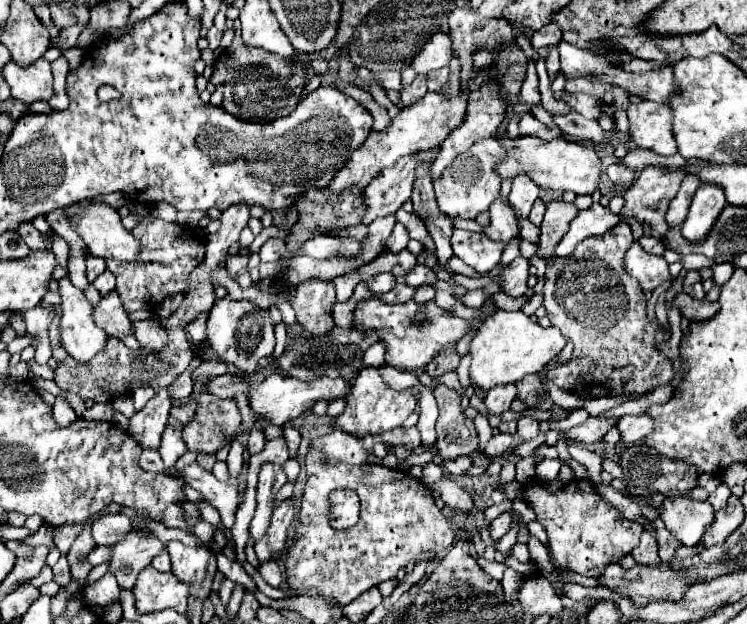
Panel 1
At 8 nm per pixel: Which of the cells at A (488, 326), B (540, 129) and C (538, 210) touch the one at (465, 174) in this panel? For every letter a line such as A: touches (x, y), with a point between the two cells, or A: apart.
A: apart
B: apart
C: apart

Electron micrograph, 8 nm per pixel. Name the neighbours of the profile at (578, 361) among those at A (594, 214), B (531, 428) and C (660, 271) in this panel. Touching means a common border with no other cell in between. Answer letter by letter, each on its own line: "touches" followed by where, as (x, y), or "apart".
A: touches (586, 238)
B: apart
C: touches (627, 271)

